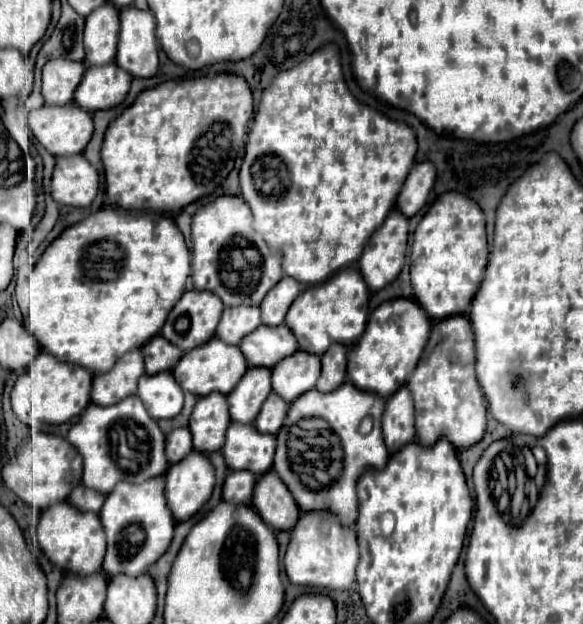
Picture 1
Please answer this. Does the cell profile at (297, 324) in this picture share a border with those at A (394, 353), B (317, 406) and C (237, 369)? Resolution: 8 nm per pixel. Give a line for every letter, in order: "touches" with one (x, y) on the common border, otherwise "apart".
A: touches (362, 332)
B: apart
C: apart

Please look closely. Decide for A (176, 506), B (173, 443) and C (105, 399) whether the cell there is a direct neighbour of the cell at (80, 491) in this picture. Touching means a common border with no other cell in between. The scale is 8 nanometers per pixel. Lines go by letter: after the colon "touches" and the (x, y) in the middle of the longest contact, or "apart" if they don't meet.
A: apart
B: apart
C: apart

